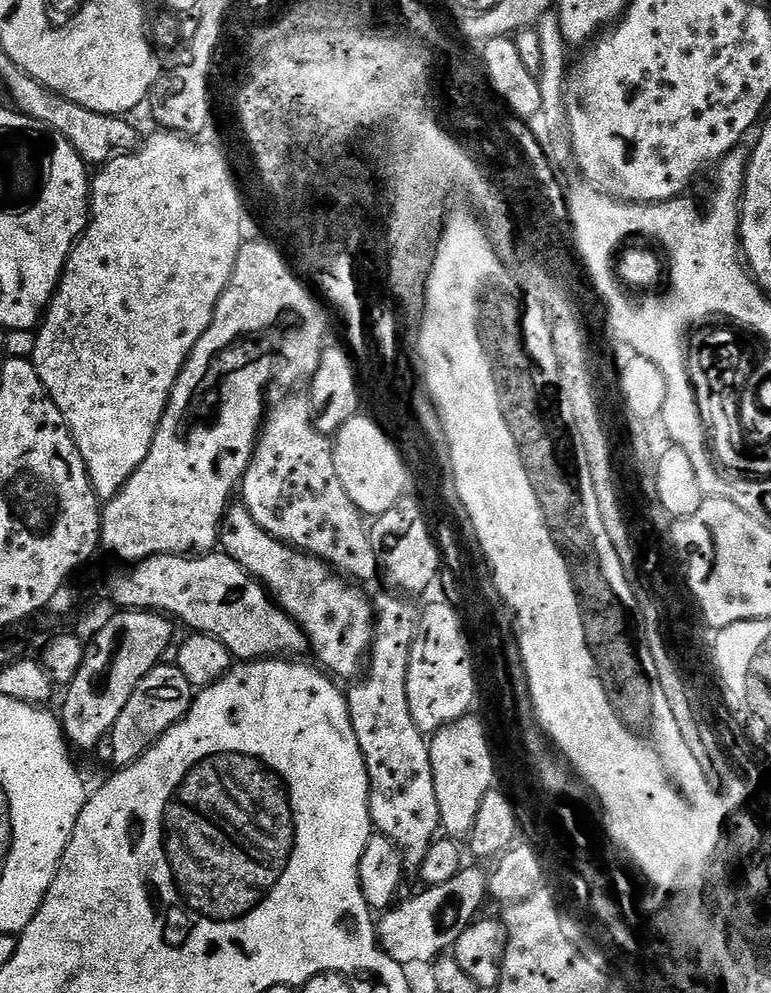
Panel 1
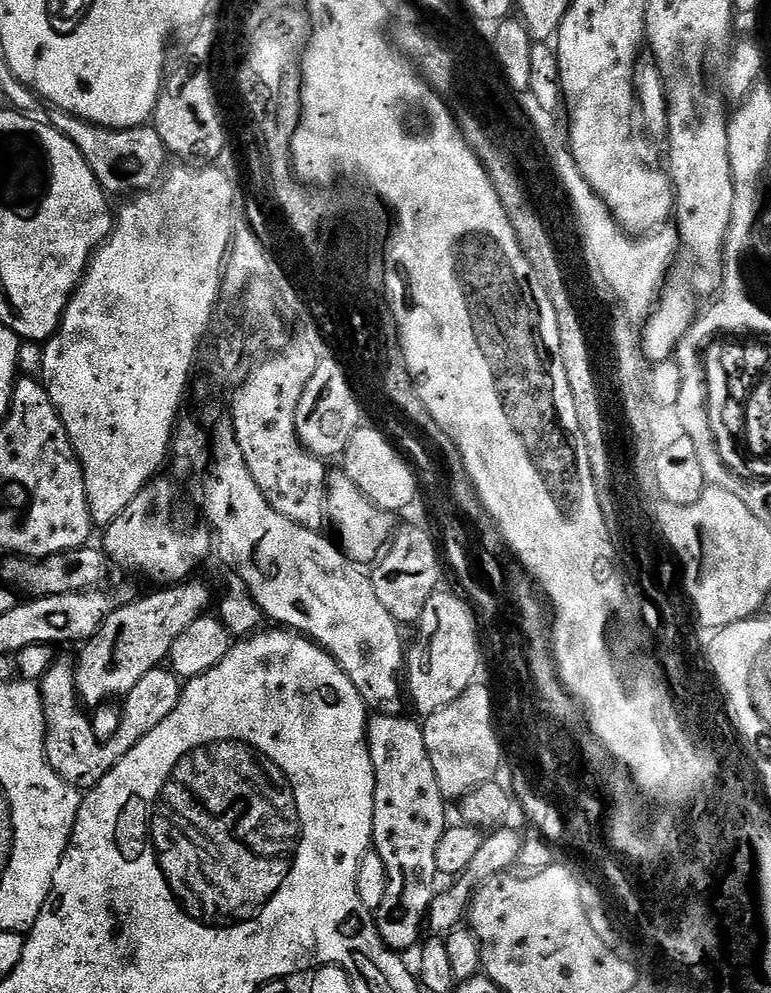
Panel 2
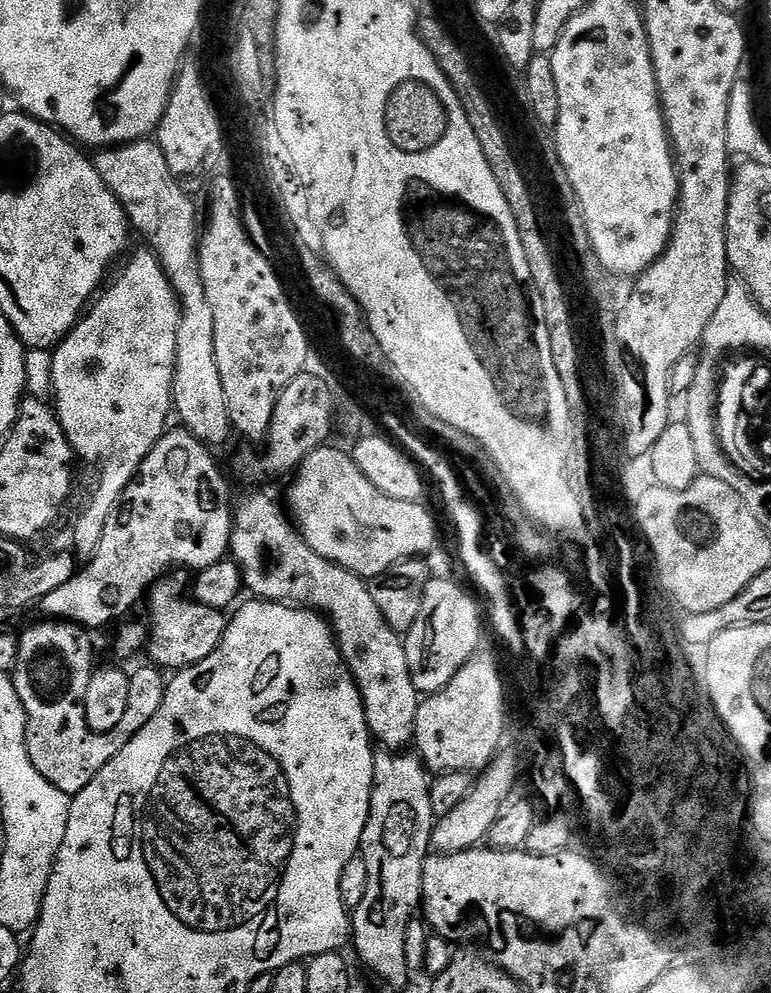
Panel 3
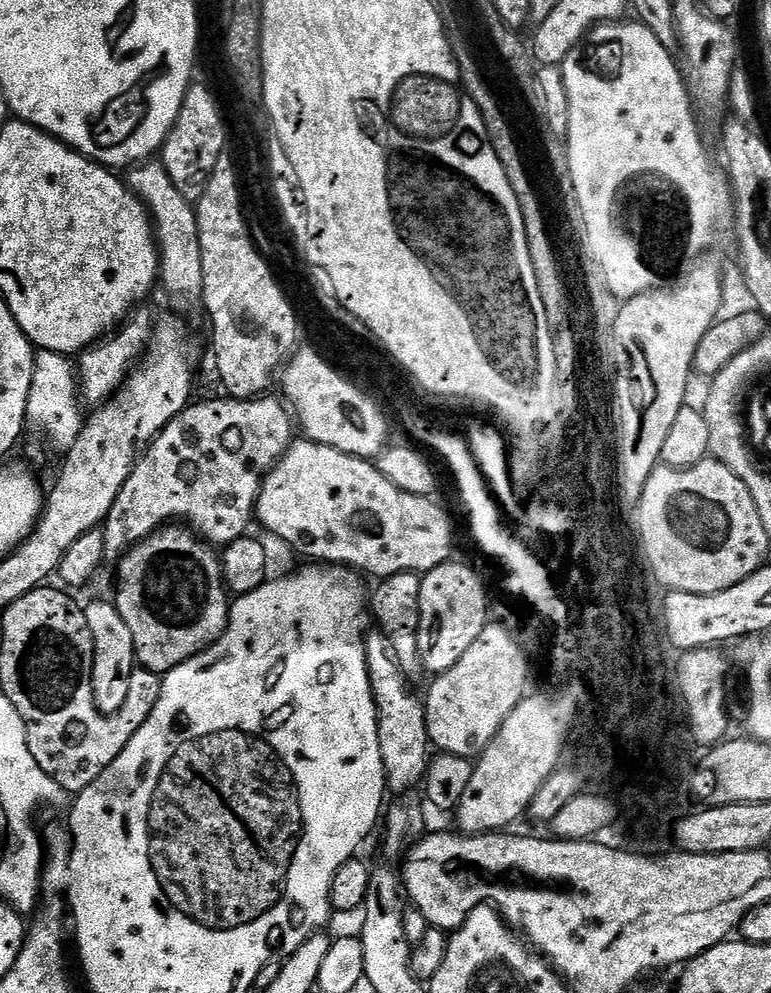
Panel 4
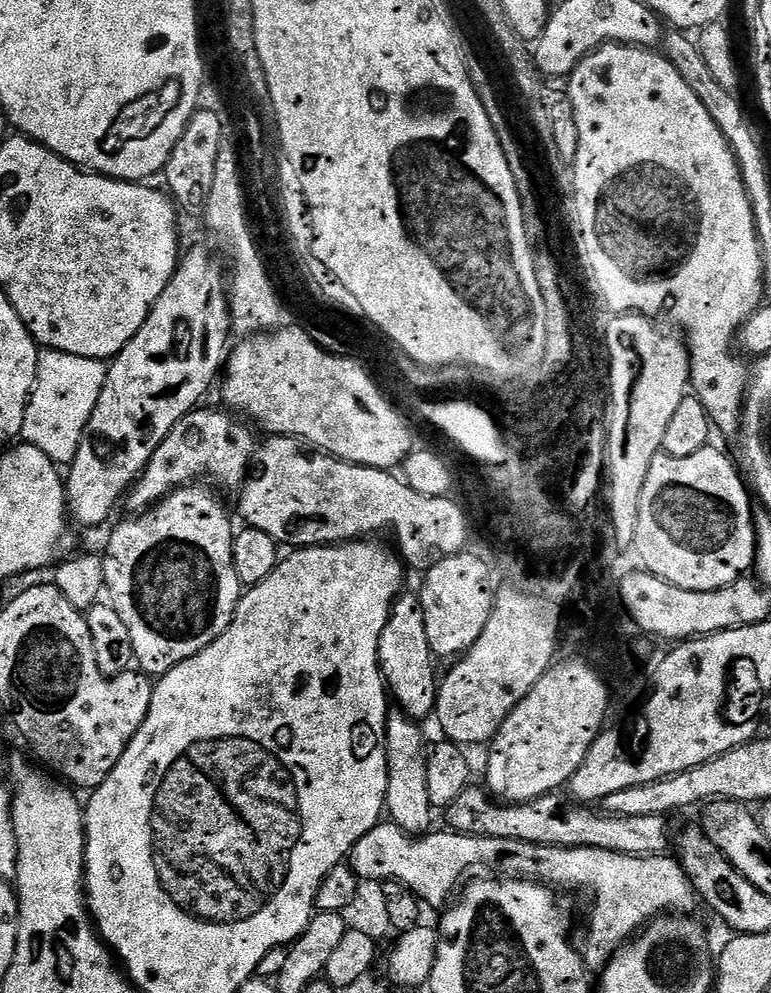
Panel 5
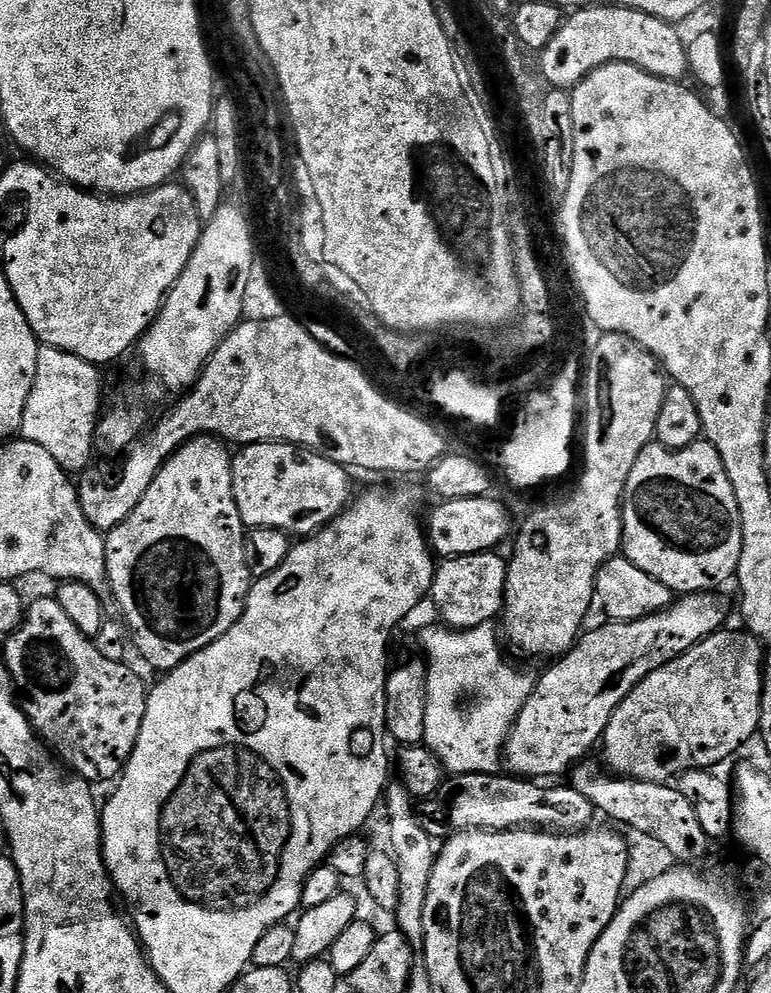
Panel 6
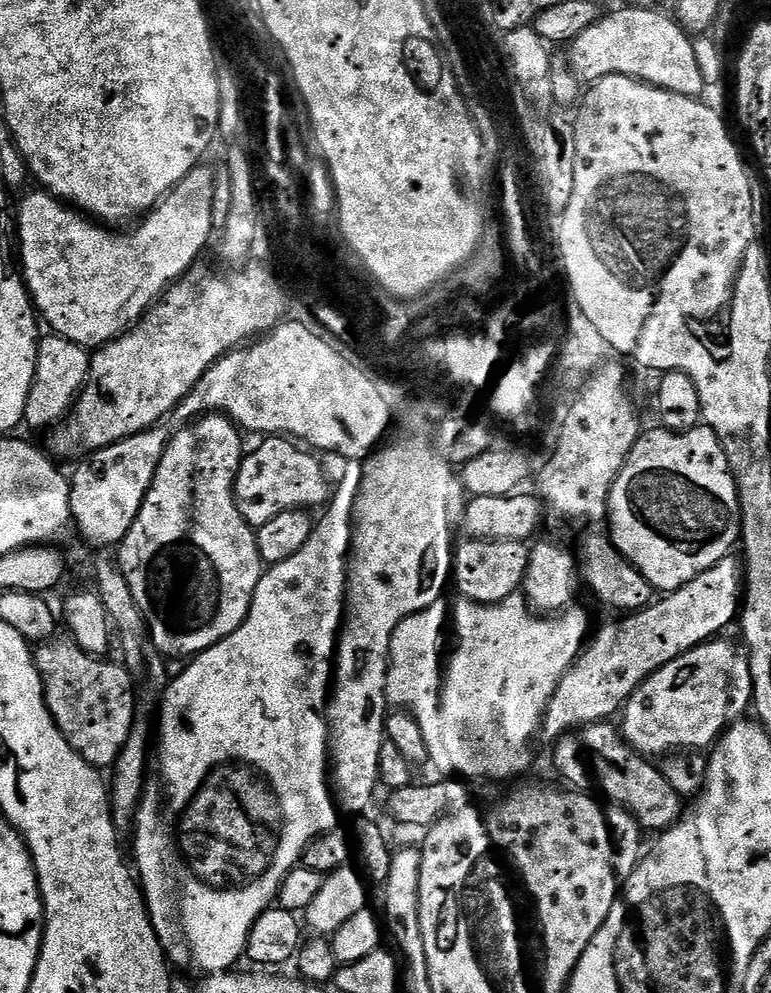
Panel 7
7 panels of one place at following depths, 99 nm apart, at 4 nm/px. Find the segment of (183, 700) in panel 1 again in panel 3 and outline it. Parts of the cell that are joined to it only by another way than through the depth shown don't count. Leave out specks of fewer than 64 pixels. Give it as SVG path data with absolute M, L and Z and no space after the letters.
M62 620L39 621L22 632L19 656L12 671L13 684L24 712L28 715L28 753L42 778L46 778L58 790L70 798L81 792L158 714L164 698L166 676L159 667L140 668L131 673L129 709L122 722L110 733L94 733L87 725L84 699L94 671L92 665L92 640L89 629Z

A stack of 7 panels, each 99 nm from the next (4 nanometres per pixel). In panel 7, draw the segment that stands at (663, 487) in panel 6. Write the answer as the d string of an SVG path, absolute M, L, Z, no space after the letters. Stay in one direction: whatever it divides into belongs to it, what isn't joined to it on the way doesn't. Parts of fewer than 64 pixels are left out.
M697 426L685 432L655 431L645 431L641 435L640 439L636 441L636 445L632 447L632 453L628 455L628 461L622 466L622 470L608 495L606 525L608 524L607 531L610 533L614 547L638 569L642 578L646 578L646 582L650 582L653 590L660 594L667 594L686 586L686 582L698 578L698 574L702 574L706 570L710 570L710 566L722 562L722 558L726 558L733 551L732 547L737 547L740 538L740 499L732 471L726 462L726 454L722 450L714 430L710 430L707 426Z

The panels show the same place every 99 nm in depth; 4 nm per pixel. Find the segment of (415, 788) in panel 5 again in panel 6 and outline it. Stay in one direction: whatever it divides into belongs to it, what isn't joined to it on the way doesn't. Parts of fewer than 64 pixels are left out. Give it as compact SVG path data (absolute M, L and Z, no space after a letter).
M392 782L385 787L382 808L388 811L388 840L392 843L390 851L398 866L399 889L394 928L404 935L413 953L420 954L424 950L426 934L426 890L430 886L430 874L434 870L438 848L434 838L422 830L414 811L412 795L404 784Z

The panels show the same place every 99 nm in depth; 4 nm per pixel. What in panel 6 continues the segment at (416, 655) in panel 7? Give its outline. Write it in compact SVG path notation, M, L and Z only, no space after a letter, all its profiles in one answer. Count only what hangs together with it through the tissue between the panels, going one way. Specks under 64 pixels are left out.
M495 623L479 624L463 630L447 626L439 627L428 628L420 636L425 650L432 655L424 743L440 759L445 773L454 776L475 772L499 773L504 759L504 743L508 741L508 735L516 724L522 706L526 706L530 694L536 688L537 677L515 668L510 661L504 660L504 652L500 649L501 637Z

